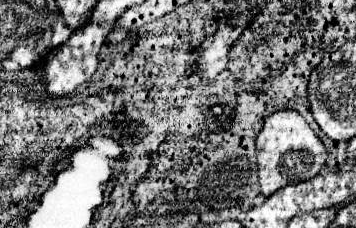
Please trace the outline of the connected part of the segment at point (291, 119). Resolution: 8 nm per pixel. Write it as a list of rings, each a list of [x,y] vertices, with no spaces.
[[[279,110],[267,116],[265,126],[257,136],[257,164],[259,164],[259,186],[261,194],[269,198],[283,186],[305,182],[319,174],[325,166],[327,150],[317,134],[309,128],[303,116],[295,110]]]

